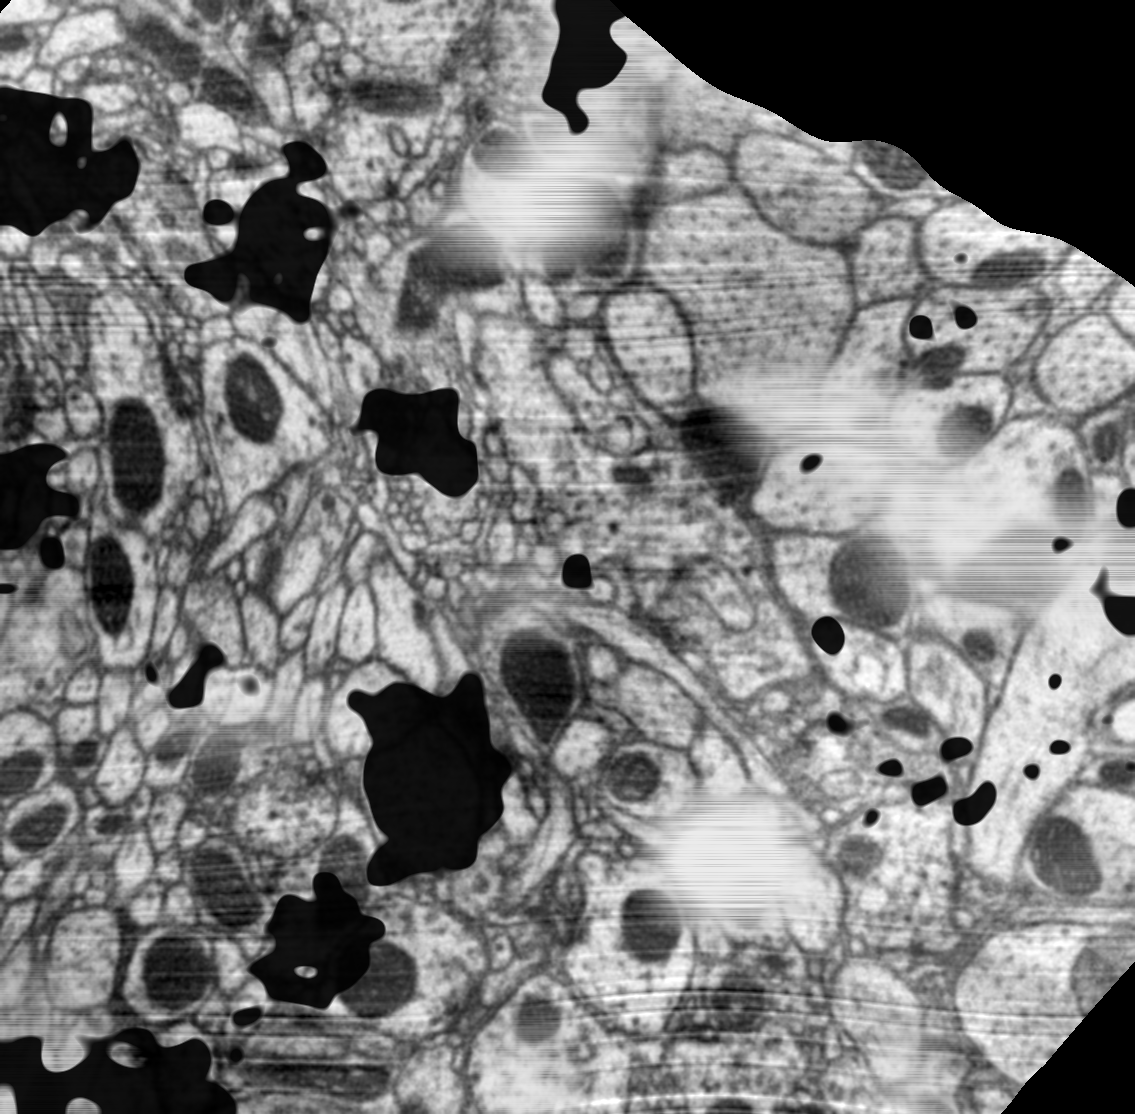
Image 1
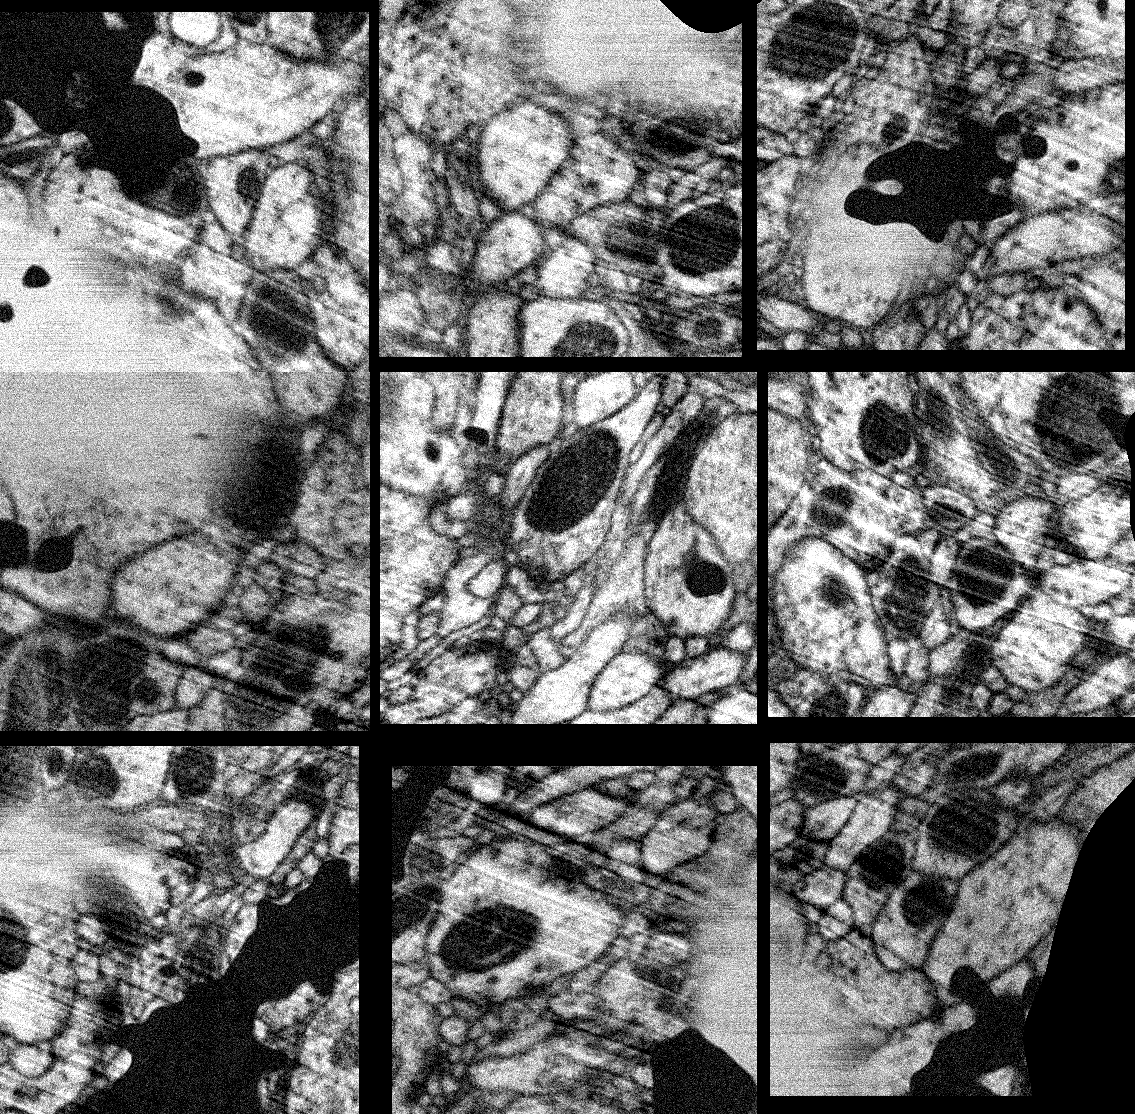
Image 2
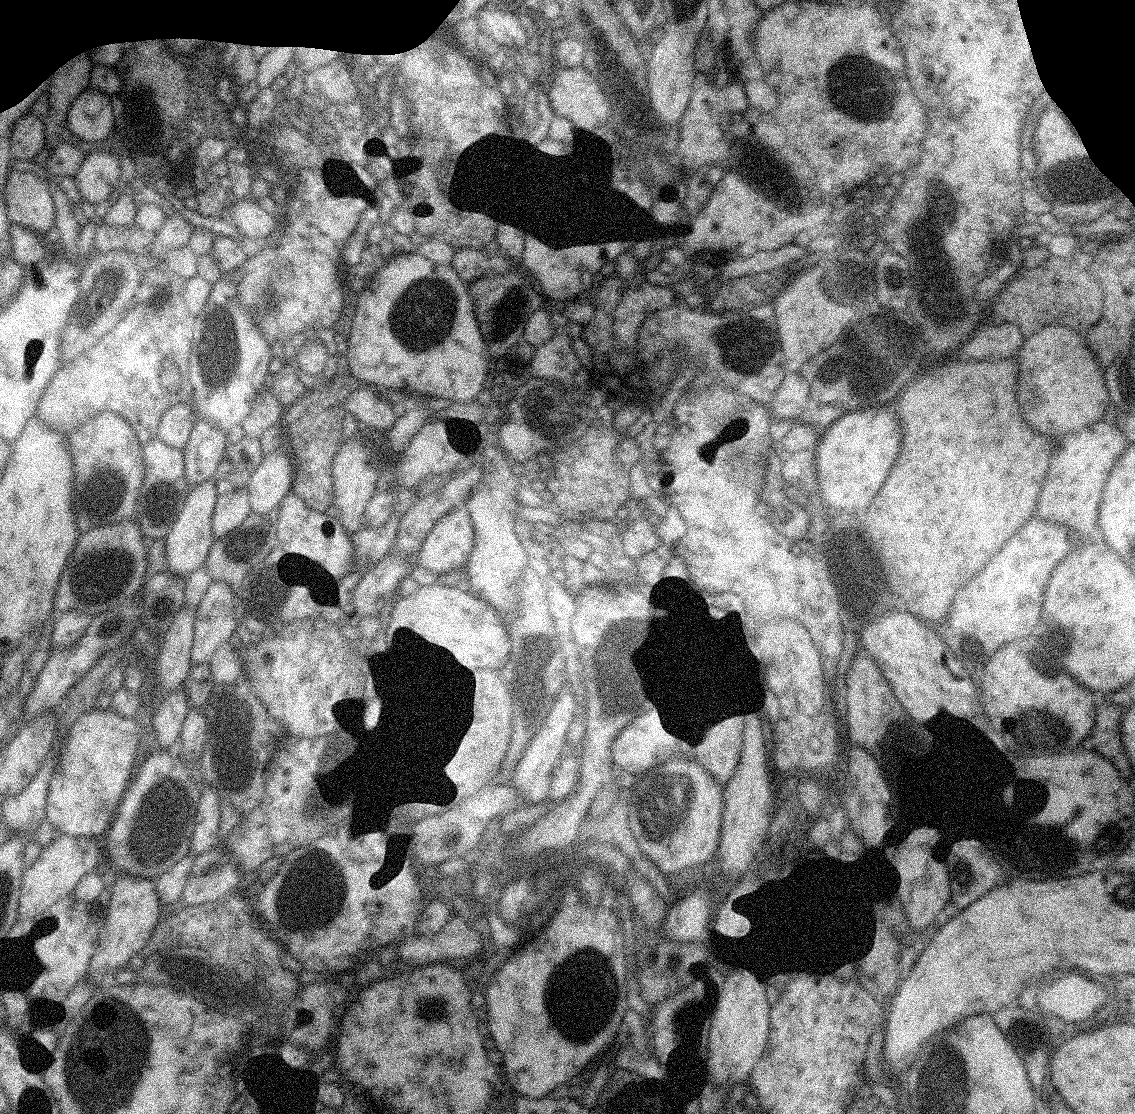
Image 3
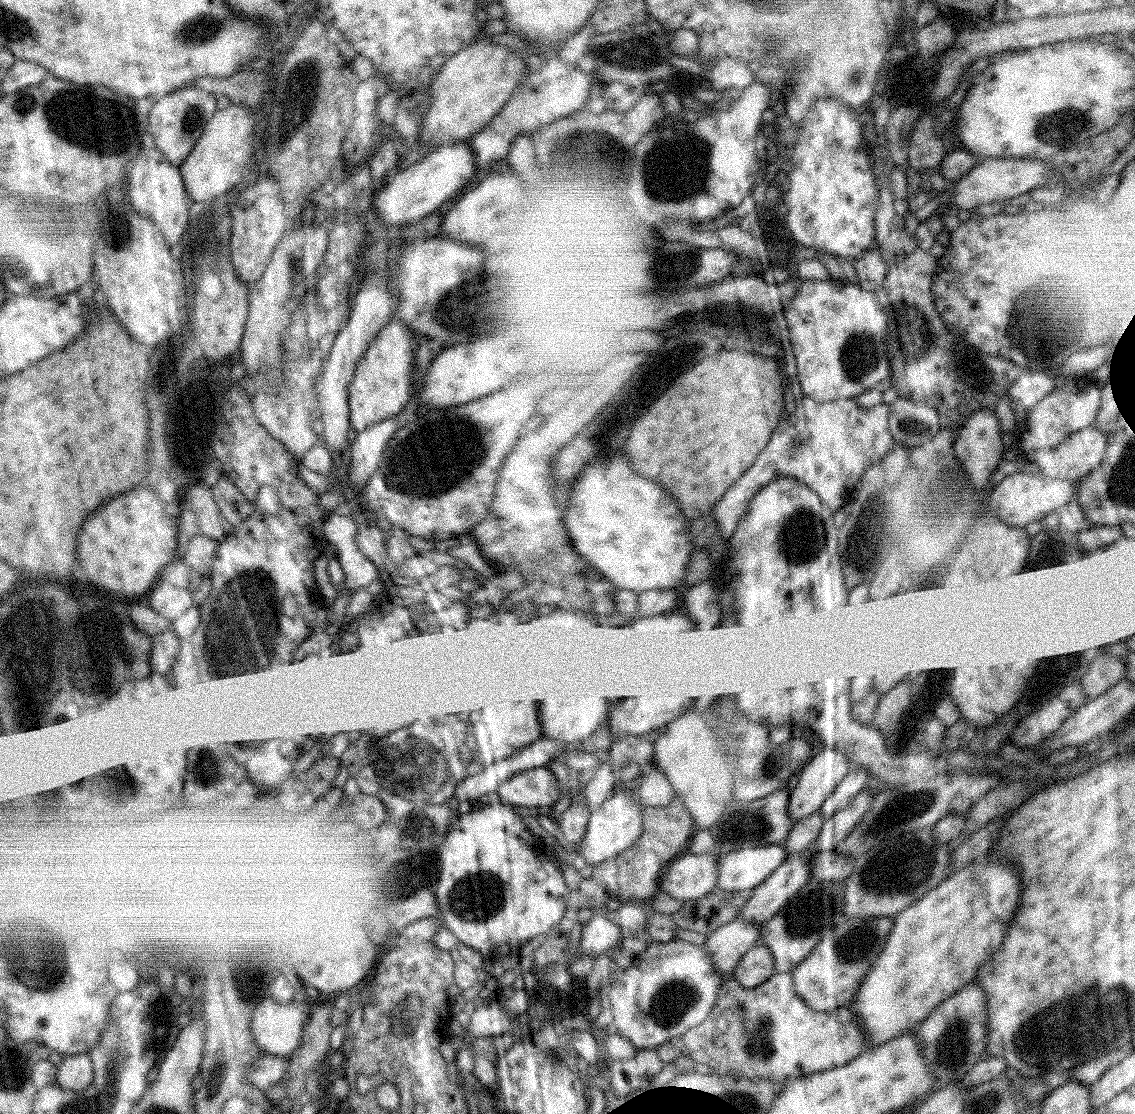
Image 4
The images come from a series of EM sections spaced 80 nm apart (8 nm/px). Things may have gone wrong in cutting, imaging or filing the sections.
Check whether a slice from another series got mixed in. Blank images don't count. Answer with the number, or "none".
none

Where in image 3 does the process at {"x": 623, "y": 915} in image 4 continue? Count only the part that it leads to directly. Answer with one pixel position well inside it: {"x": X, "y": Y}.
{"x": 286, "y": 387}

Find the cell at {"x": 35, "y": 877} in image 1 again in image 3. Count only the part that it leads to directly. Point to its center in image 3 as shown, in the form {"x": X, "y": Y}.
{"x": 69, "y": 627}

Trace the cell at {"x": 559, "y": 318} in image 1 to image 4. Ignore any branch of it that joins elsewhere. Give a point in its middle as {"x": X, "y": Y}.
{"x": 166, "y": 648}

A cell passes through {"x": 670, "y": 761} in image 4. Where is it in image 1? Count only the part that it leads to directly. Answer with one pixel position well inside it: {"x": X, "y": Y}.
{"x": 240, "y": 696}

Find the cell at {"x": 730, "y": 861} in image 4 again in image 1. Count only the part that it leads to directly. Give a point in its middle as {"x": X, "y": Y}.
{"x": 152, "y": 727}

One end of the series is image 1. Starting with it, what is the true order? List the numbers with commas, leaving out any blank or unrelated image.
1, 3, 2, 4

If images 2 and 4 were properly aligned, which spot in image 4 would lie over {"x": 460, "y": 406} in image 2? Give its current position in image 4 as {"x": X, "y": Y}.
{"x": 319, "y": 349}

